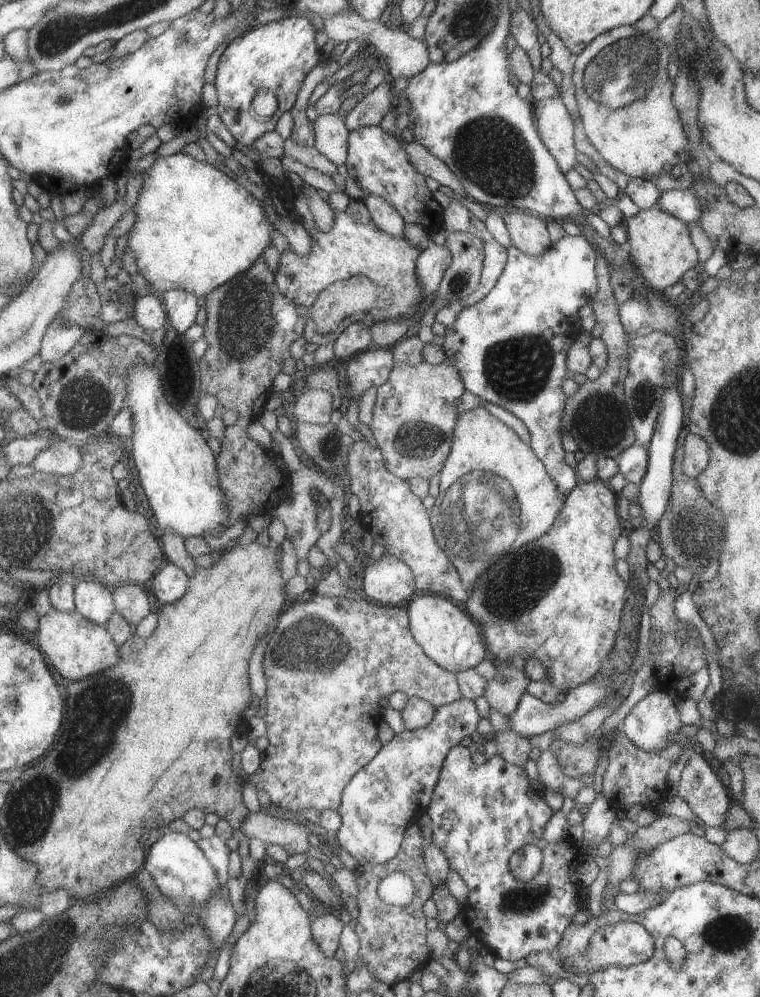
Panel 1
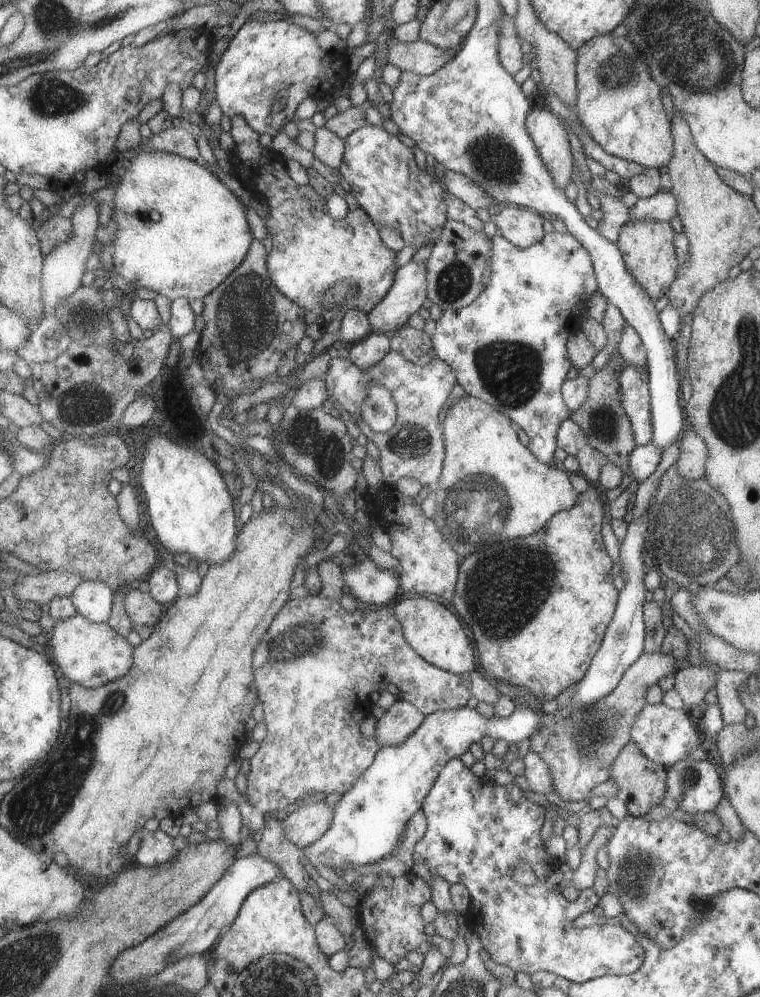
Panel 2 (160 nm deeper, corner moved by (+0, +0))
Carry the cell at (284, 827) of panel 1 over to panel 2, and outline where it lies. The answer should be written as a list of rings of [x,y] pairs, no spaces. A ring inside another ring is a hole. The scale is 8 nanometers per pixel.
[[[324,800],[305,803],[282,820],[286,839],[298,849],[317,840],[332,823],[334,806]]]

